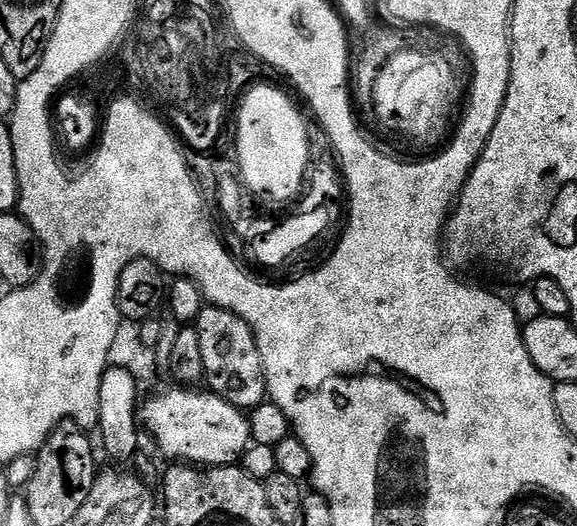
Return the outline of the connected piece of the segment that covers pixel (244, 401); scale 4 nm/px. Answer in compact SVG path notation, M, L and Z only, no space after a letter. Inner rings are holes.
M203 307L193 328L200 334L200 355L204 357L204 384L215 396L243 410L255 408L267 399L266 375L254 332L232 310Z

